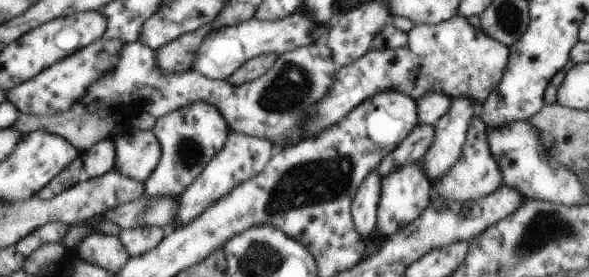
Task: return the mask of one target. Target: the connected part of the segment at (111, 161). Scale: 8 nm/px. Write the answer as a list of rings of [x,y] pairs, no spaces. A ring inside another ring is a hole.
[[[112,138],[104,139],[83,152],[81,157],[88,178],[95,179],[115,169],[117,146]]]

